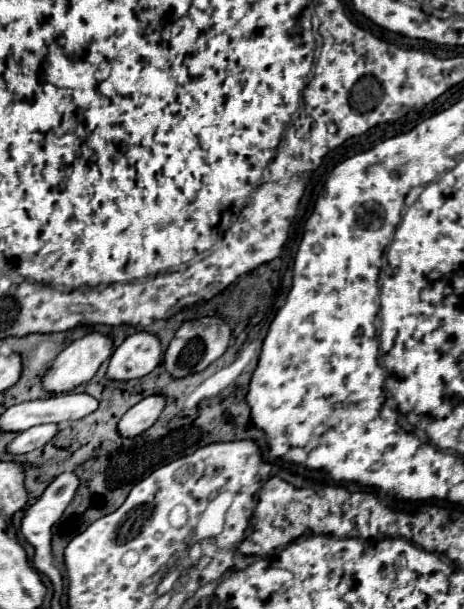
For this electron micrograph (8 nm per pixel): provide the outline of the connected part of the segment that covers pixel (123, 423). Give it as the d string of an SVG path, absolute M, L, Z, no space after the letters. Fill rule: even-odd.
M151 395L133 405L117 423L117 431L121 437L133 439L141 433L145 433L161 415L165 407L165 397L163 395Z

